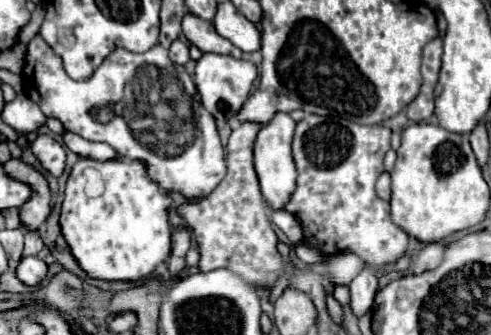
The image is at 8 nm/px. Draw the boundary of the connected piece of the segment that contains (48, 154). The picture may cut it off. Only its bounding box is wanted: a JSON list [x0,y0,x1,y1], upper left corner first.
[32,135,66,177]

